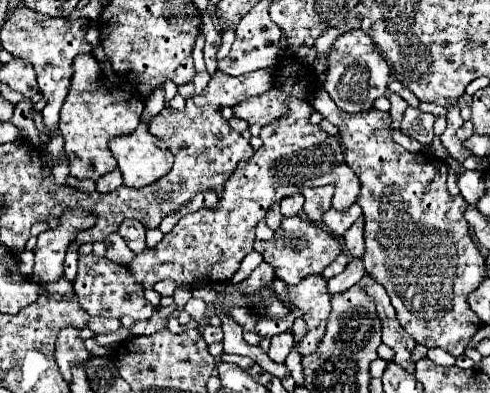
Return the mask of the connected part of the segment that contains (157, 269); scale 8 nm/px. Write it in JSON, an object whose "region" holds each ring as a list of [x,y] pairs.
{"region":[[[289,100],[287,116],[281,116],[279,120],[273,120],[271,124],[265,126],[265,144],[253,154],[253,158],[249,162],[239,164],[235,174],[225,182],[223,196],[219,198],[219,208],[217,210],[201,208],[195,214],[187,214],[185,218],[181,218],[175,224],[175,228],[169,234],[165,234],[165,238],[157,244],[157,248],[137,254],[135,260],[129,264],[135,280],[143,288],[151,288],[155,282],[159,282],[163,278],[175,280],[177,286],[191,286],[191,288],[231,280],[231,276],[239,270],[239,264],[245,258],[245,254],[249,254],[253,250],[255,226],[257,226],[257,222],[261,218],[265,218],[269,206],[273,202],[281,202],[289,194],[301,192],[303,188],[309,186],[309,180],[317,180],[317,184],[321,184],[321,186],[325,186],[325,184],[335,186],[335,204],[333,206],[337,210],[349,208],[357,200],[361,184],[359,184],[357,176],[351,172],[351,168],[347,166],[347,162],[343,158],[339,138],[329,136],[319,126],[311,124],[309,122],[311,114],[313,114],[311,102],[307,102],[307,100]]]}

